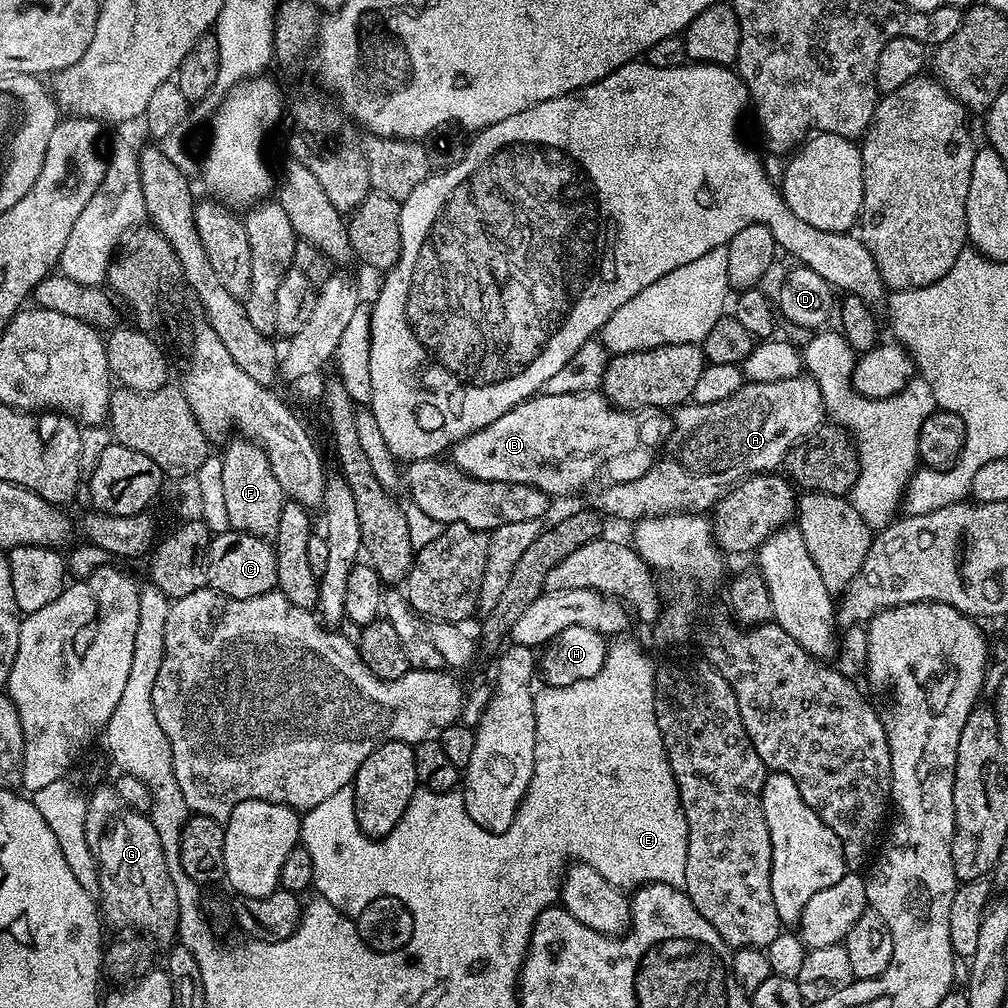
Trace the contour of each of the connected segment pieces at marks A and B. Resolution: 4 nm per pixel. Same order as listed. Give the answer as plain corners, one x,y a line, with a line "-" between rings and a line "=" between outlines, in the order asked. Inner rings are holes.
808,374
782,381
744,382
721,401
706,405
685,402
675,409
674,415
672,433
664,444
664,453
641,476
625,484
612,484
597,494
595,507
605,517
635,522
645,516
667,516
670,512
707,513
715,509
717,502
741,480
757,474
775,473
783,465
789,448
799,444
803,437
812,435
826,420
822,390
816,379
=
603,391
579,392
574,395
546,395
543,392
512,407
490,426
472,432
454,443
451,463
468,476
482,481
504,481
530,485
549,497
566,496
584,488
600,472
600,467
615,456
624,456
640,444
644,432
643,415
623,412
604,397

